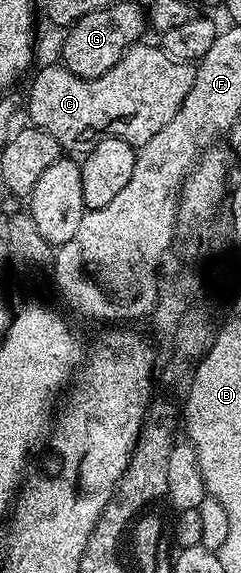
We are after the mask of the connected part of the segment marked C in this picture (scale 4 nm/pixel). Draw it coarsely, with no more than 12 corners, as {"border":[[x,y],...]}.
{"border":[[161,45],[35,76],[29,125],[78,156],[152,140],[194,83]]}

